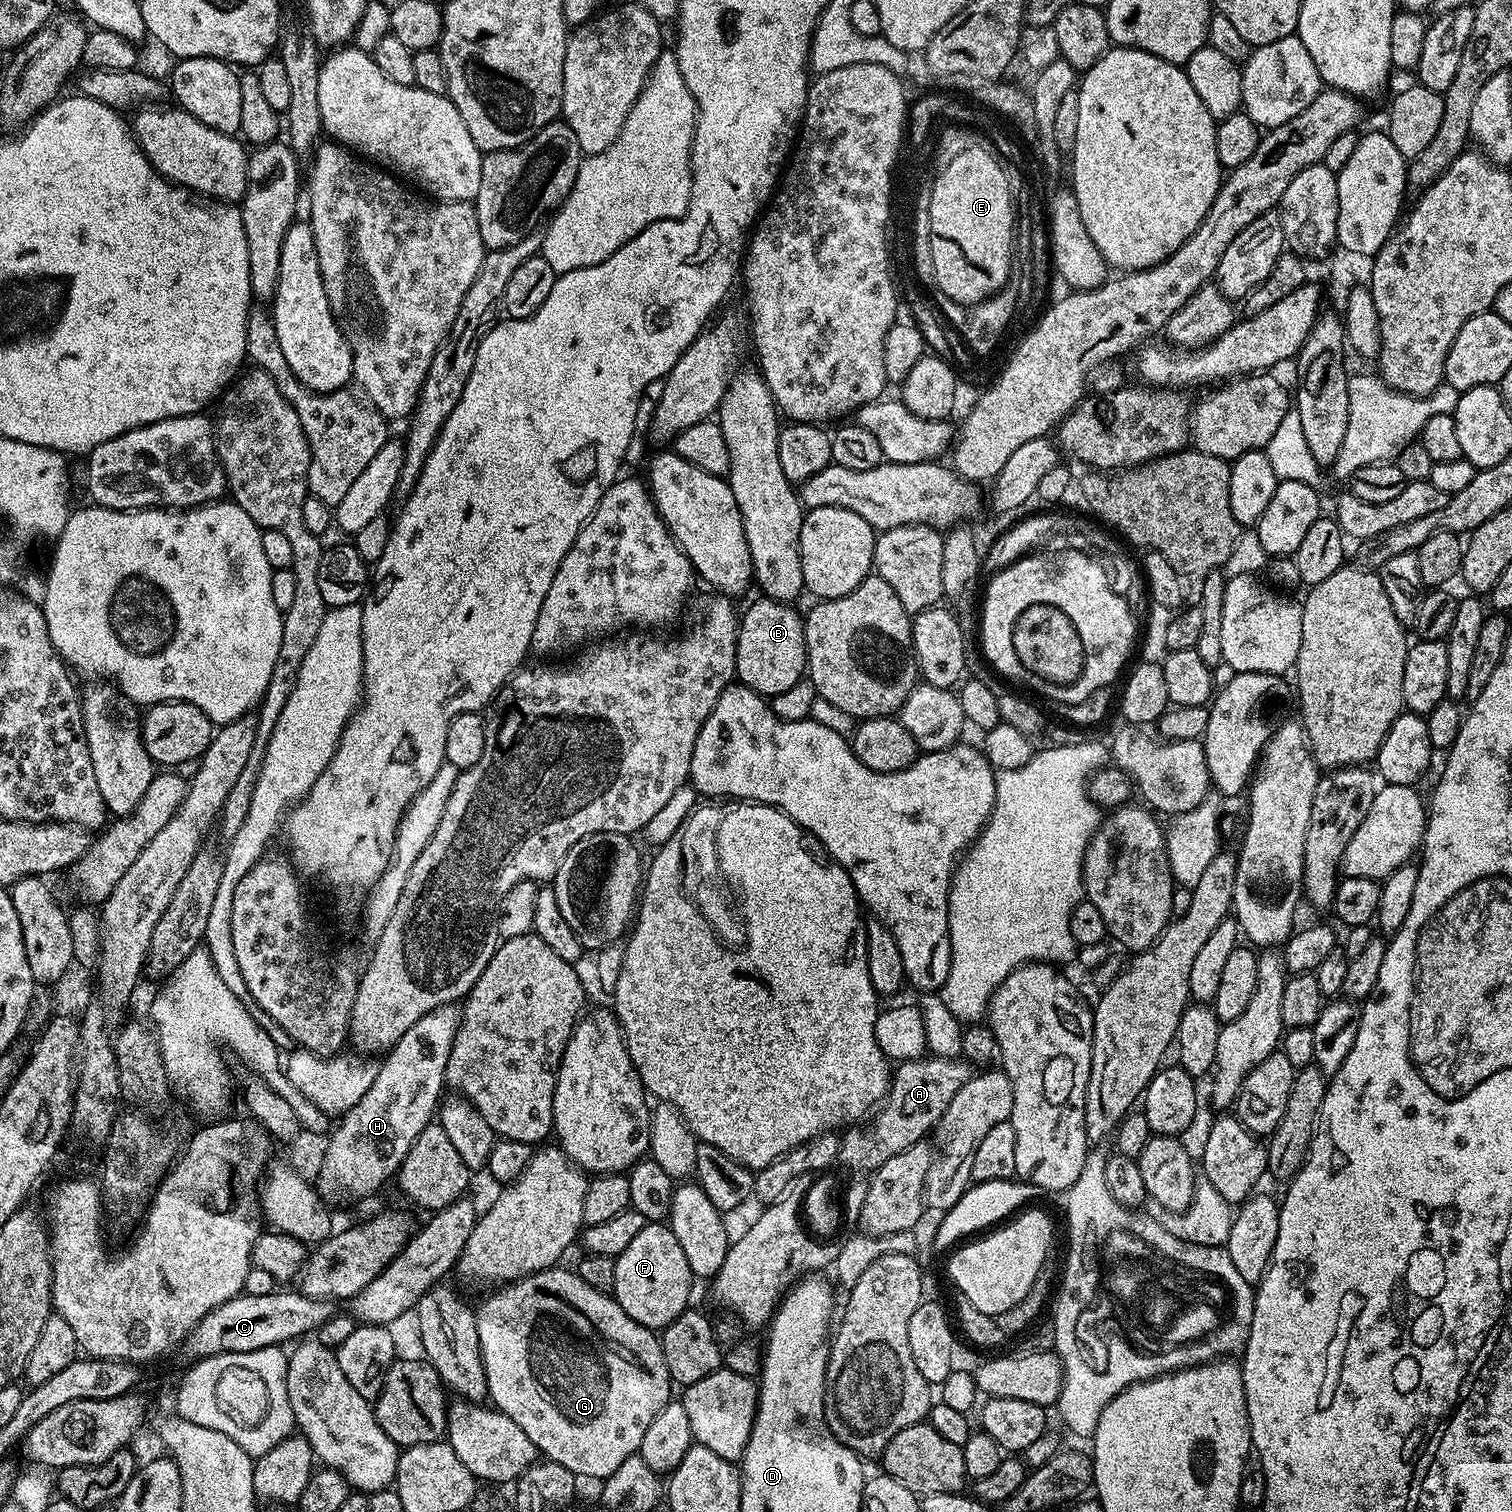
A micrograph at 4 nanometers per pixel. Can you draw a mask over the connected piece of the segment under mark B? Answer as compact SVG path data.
M759 598L740 616L736 639L735 679L762 697L771 698L805 679L808 666L804 616L783 600Z

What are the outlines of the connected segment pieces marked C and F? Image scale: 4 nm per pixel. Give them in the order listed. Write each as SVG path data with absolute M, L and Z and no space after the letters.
M277 1290L261 1296L241 1294L210 1310L206 1318L202 1318L202 1322L198 1322L194 1330L190 1330L184 1343L179 1345L178 1353L180 1352L182 1359L195 1362L217 1356L220 1352L249 1352L275 1344L284 1346L287 1345L287 1340L296 1342L315 1333L316 1329L321 1328L337 1312L337 1305L333 1301L315 1300L303 1296L299 1290Z
M660 1222L645 1223L644 1228L638 1230L637 1236L630 1242L630 1246L626 1246L626 1250L622 1250L615 1261L611 1295L620 1303L626 1315L634 1318L634 1322L653 1330L662 1330L689 1307L688 1295L692 1292L694 1277L686 1262L686 1254L682 1254L682 1246L678 1246L678 1238L674 1238L671 1227Z

